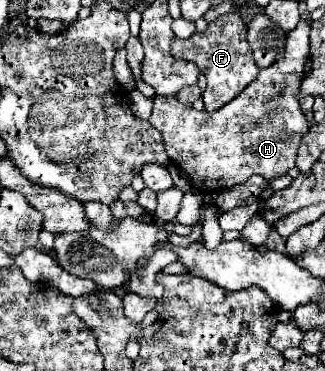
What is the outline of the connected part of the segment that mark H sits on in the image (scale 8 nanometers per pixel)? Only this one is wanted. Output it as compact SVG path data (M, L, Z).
M299 21L287 35L285 55L281 55L273 67L263 69L259 77L221 111L197 111L177 97L157 95L153 99L149 123L163 133L169 159L191 177L193 187L201 191L221 191L247 181L251 175L265 179L285 175L295 165L299 141L305 131L309 131L297 99L309 55L309 29L309 21Z

